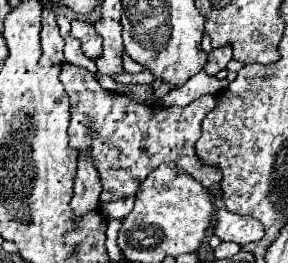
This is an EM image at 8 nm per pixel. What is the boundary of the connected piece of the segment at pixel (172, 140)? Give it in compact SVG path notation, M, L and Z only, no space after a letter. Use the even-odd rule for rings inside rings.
M67 62L61 66L59 80L63 82L71 102L69 144L77 150L91 150L93 162L103 182L99 196L101 202L115 202L135 196L141 182L159 164L167 162L175 162L181 172L191 174L207 188L221 182L219 168L199 162L195 152L195 142L201 136L201 122L215 108L217 96L201 96L183 108L145 105L133 102L127 96L103 90L91 72ZM89 126L93 128L93 136L87 134Z

